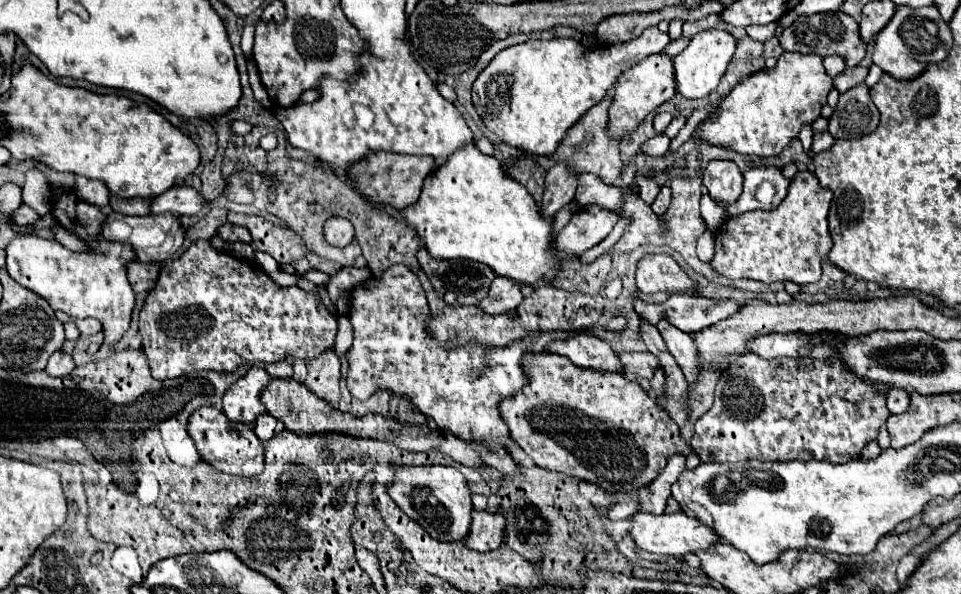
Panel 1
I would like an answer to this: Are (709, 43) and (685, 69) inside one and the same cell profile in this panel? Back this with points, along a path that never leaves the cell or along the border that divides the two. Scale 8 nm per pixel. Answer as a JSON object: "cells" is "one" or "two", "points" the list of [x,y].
{"cells":"one","points":[[702,60]]}

